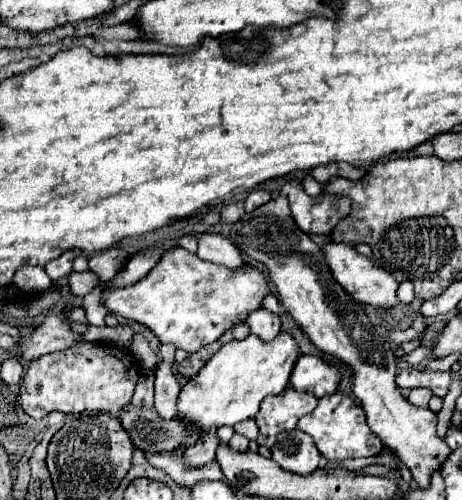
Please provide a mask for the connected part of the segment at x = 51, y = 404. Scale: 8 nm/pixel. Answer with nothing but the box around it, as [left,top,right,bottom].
[20,342,140,420]

